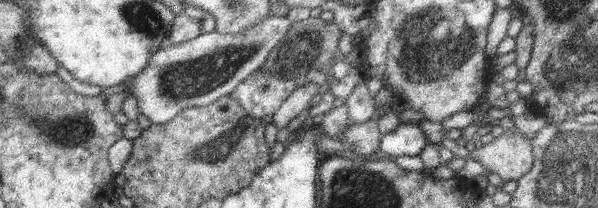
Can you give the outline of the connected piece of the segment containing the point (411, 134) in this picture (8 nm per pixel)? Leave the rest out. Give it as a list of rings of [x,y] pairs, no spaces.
[[[399,123],[392,132],[381,135],[380,156],[416,156],[426,143],[428,139],[417,123]]]

